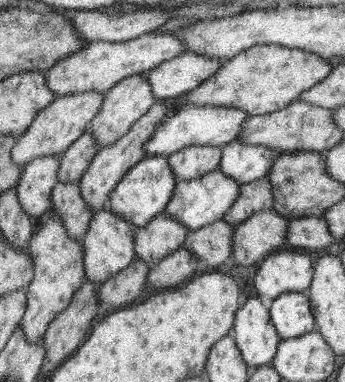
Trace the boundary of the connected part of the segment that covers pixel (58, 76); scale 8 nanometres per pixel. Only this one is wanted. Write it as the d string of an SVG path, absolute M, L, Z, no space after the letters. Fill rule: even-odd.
M151 31L125 42L91 41L79 52L56 62L55 66L44 71L44 75L55 97L87 91L105 93L124 78L143 75L162 62L179 57L185 50L182 40L173 31Z

